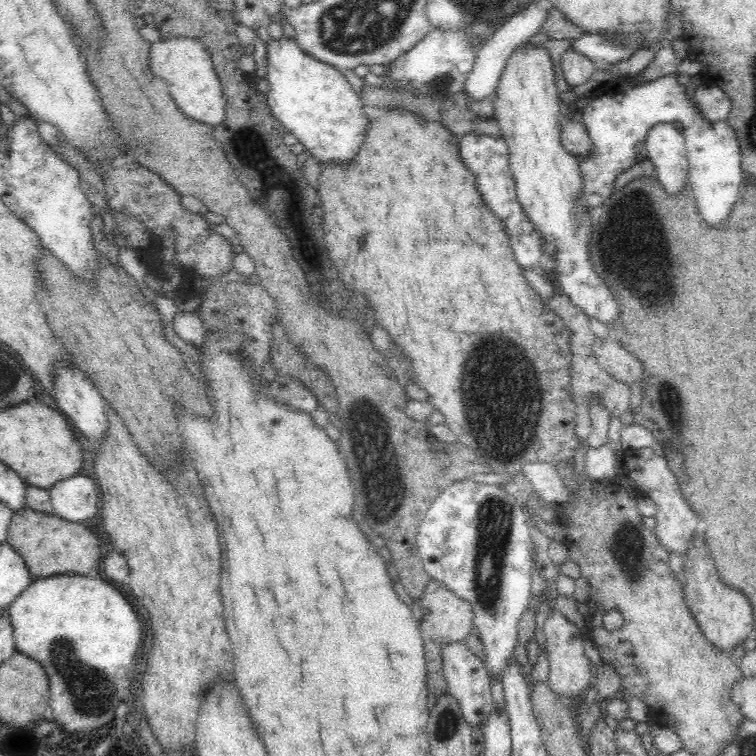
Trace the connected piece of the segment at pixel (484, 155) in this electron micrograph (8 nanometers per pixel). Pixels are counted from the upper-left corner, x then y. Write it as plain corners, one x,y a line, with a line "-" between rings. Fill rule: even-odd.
467,132
459,139
460,157
464,165
476,175
476,187
484,199
484,203
500,217
514,253
516,262
524,270
544,271
547,264
547,256
544,252
544,239
540,231
534,227
530,217
524,213
518,197
516,197
516,181
512,177
509,167
508,145
502,137
484,135
482,133

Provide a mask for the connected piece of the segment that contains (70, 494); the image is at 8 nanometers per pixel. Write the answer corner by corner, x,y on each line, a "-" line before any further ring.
69,476
55,482
48,491
53,513
70,522
80,523
98,512
99,487
90,476

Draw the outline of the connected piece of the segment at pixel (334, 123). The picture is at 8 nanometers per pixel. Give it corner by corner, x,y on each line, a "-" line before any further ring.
285,35
280,39
271,38
265,49
267,70
265,78
268,80
270,89
264,99
269,112
282,125
283,130
292,133
297,138
297,142
305,146
304,150
308,154
311,153
316,157
320,167
326,161
348,162
362,144
370,126
370,119
366,115
366,106
360,96
352,90
343,72
308,55
304,49
300,48
295,38
288,38

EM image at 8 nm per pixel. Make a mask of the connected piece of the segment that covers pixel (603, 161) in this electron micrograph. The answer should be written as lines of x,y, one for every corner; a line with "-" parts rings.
674,73
655,78
651,81
644,81
643,83
630,80
628,88
624,88
624,90
616,90
616,88
618,88
618,84
610,86
608,92
602,92
600,96
590,100
583,108
582,120
592,141
592,148
590,154
584,156
578,155
576,158
582,179
577,204
581,204
581,208
588,212
596,210
600,206
603,207
615,190
614,182
616,182
616,178
622,172
634,166
634,164
648,159
645,140
650,128
660,123
680,122
682,130
684,130
685,151
689,162
688,182
692,185
692,190
696,194
698,210
700,210
702,218
708,224
720,224
730,214
730,208
735,205
735,200
740,194
741,187
748,180
748,176
744,174
742,164
740,164
742,162
742,153
740,153
736,130
731,124
728,124
726,119
717,120
716,122
704,119
702,111
700,111
695,102
694,91
680,84
678,77

